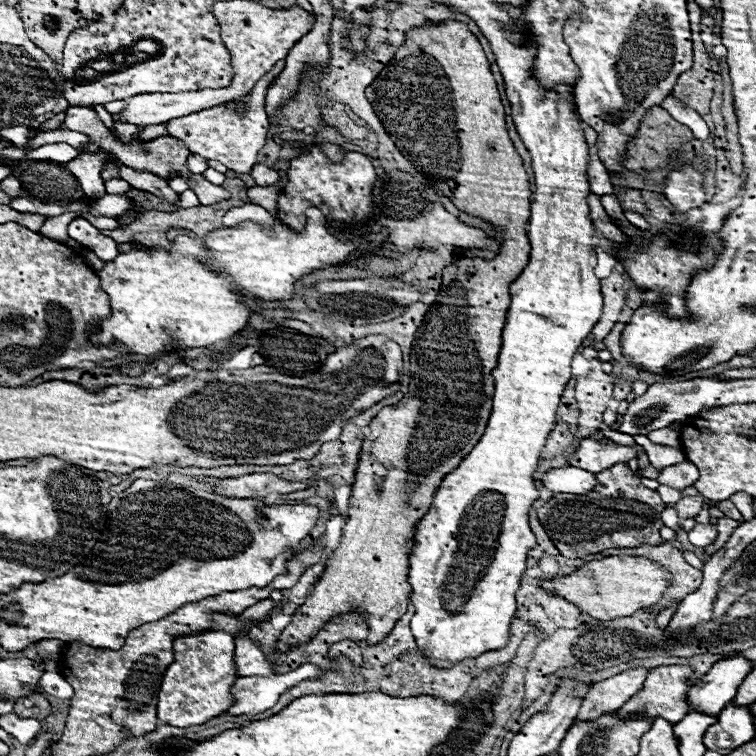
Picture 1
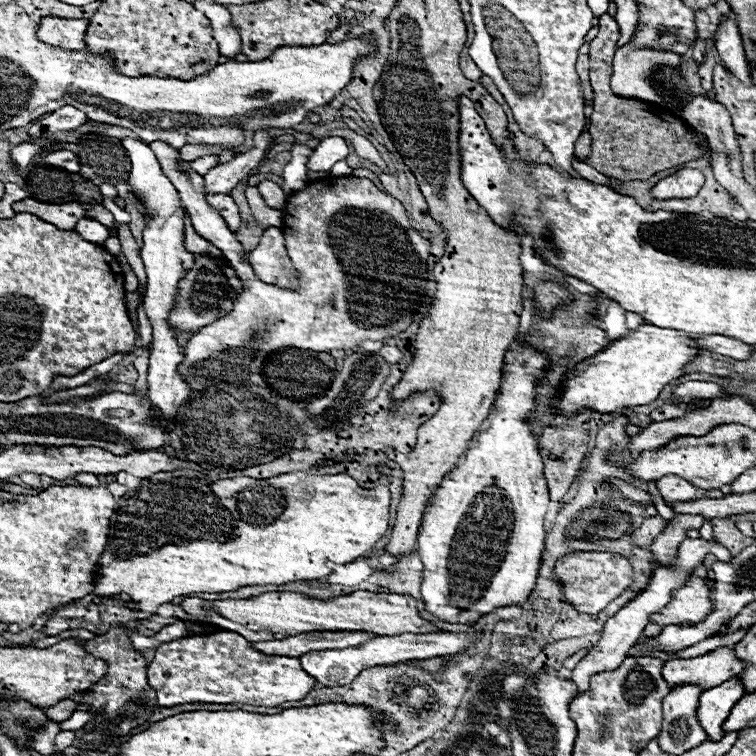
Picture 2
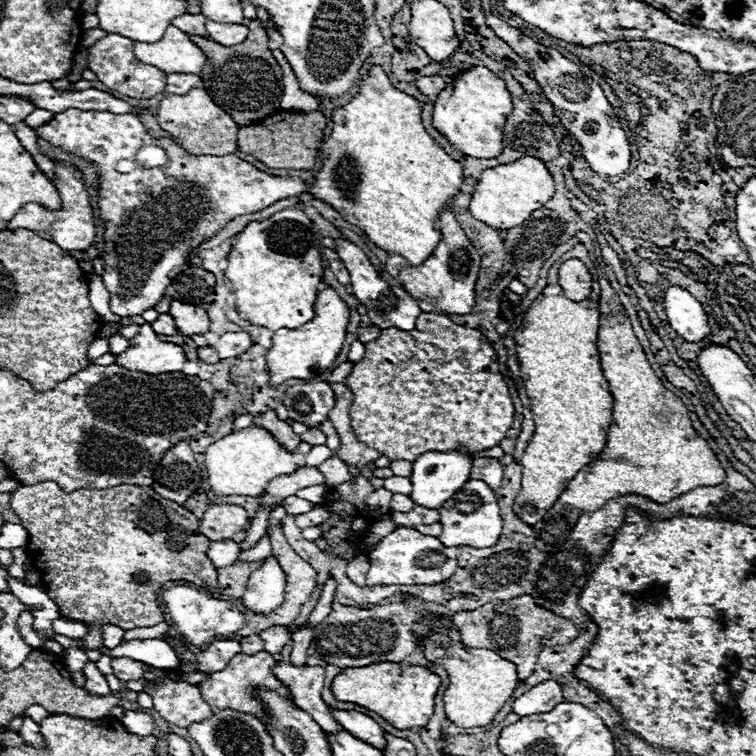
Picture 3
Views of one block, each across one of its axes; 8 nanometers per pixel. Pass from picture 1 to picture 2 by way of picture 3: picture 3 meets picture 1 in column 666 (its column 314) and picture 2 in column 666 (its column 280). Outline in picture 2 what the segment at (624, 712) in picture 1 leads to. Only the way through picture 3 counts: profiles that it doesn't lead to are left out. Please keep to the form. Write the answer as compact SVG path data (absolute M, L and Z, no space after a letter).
M718 648L700 658L668 660L662 666L662 676L670 688L696 684L702 690L720 686L730 678L736 678L744 670L744 662L734 656L732 648Z

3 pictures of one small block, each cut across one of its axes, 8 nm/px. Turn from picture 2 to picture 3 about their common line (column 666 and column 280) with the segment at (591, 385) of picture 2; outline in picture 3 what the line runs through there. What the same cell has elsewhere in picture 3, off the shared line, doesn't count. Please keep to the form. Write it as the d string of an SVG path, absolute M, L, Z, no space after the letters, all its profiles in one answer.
M326 286L318 292L316 298L316 318L296 330L276 330L272 336L272 348L268 350L266 364L270 372L270 384L280 386L288 378L302 378L310 380L324 370L332 368L346 336L346 328L350 322L350 308L348 304L336 294L334 288Z

